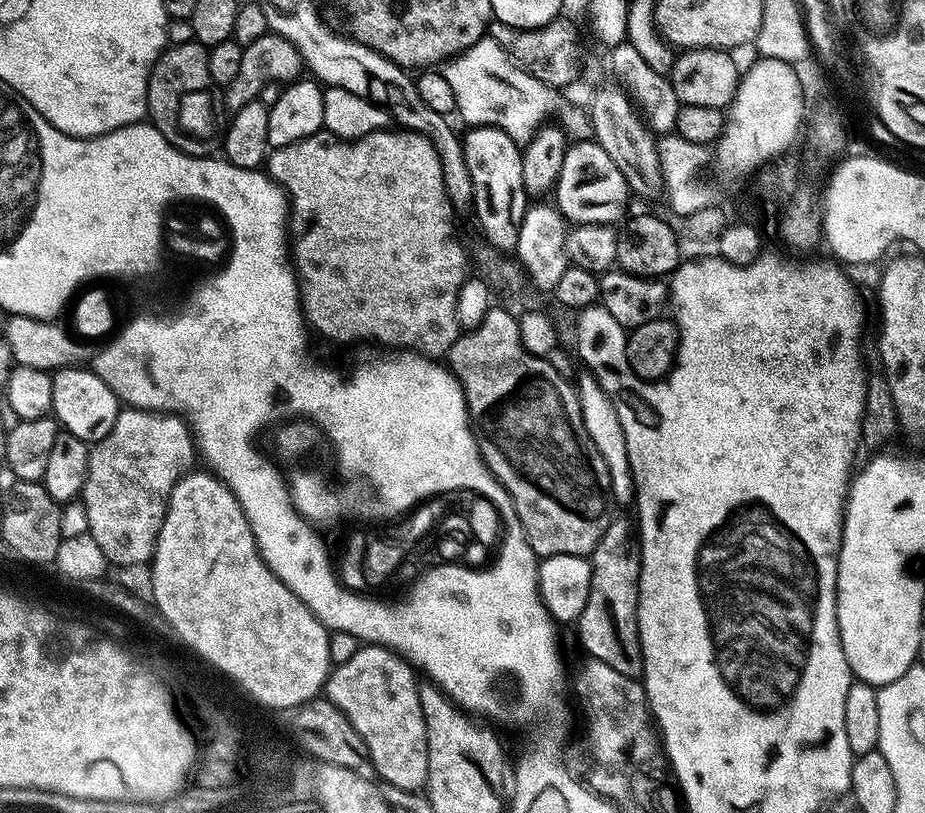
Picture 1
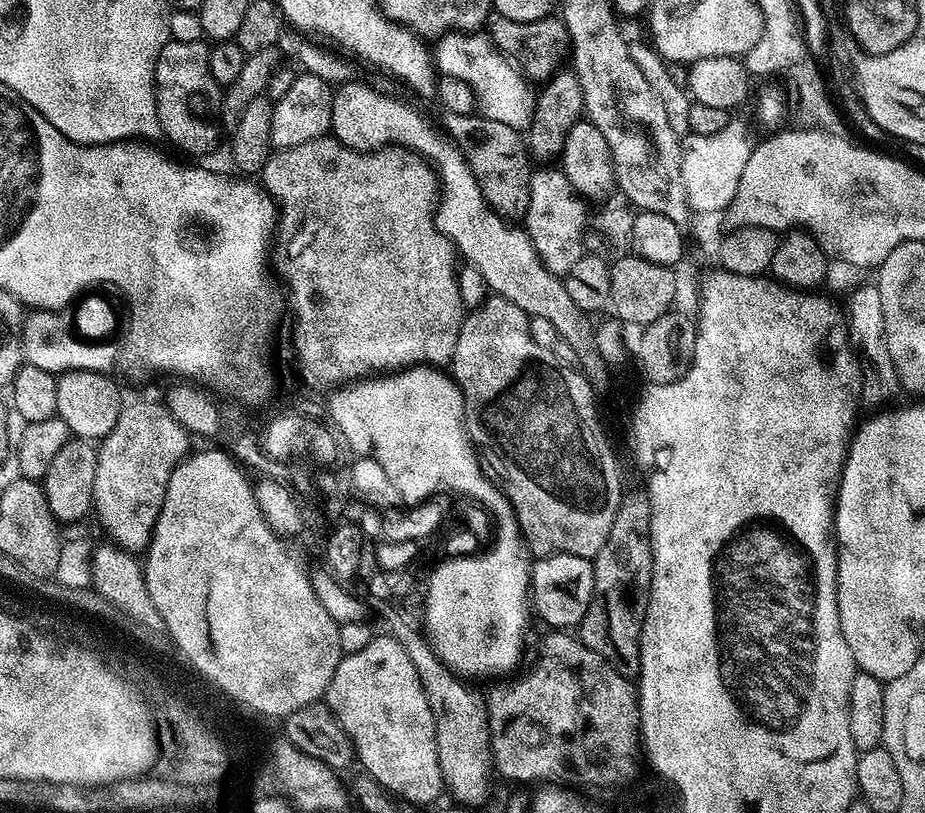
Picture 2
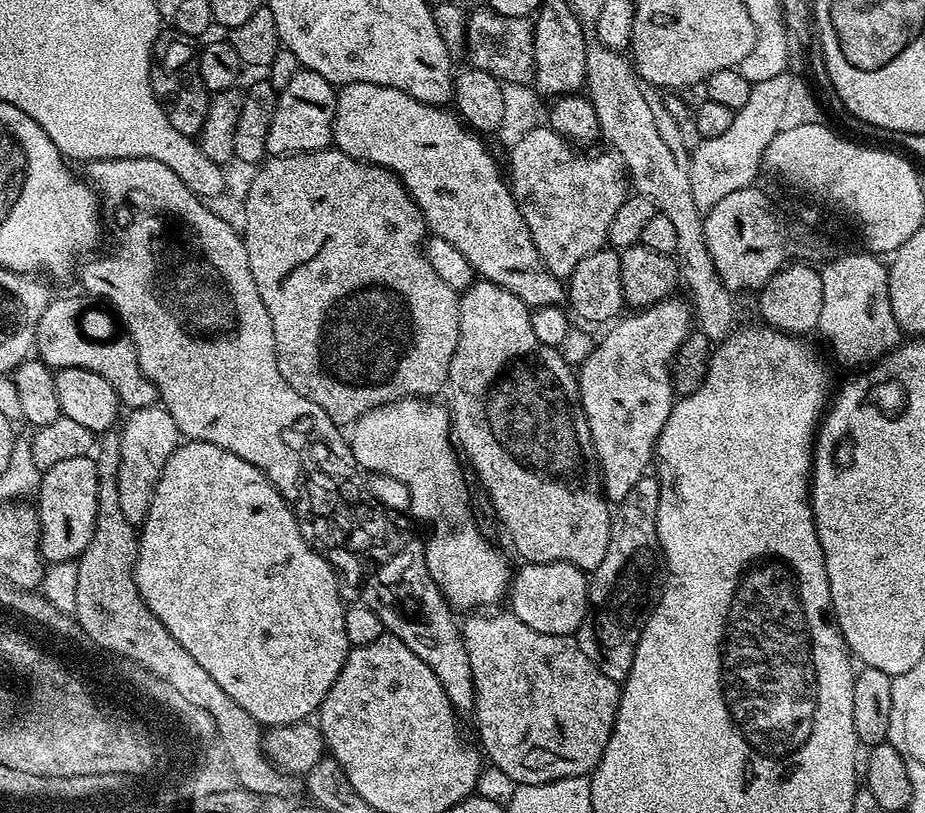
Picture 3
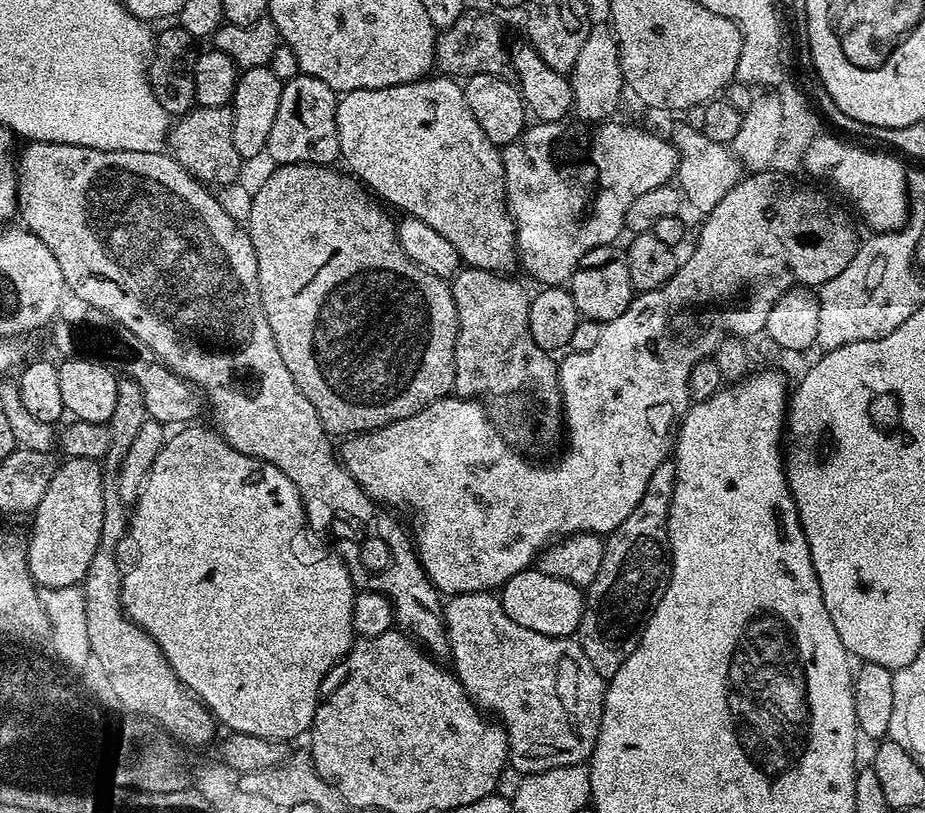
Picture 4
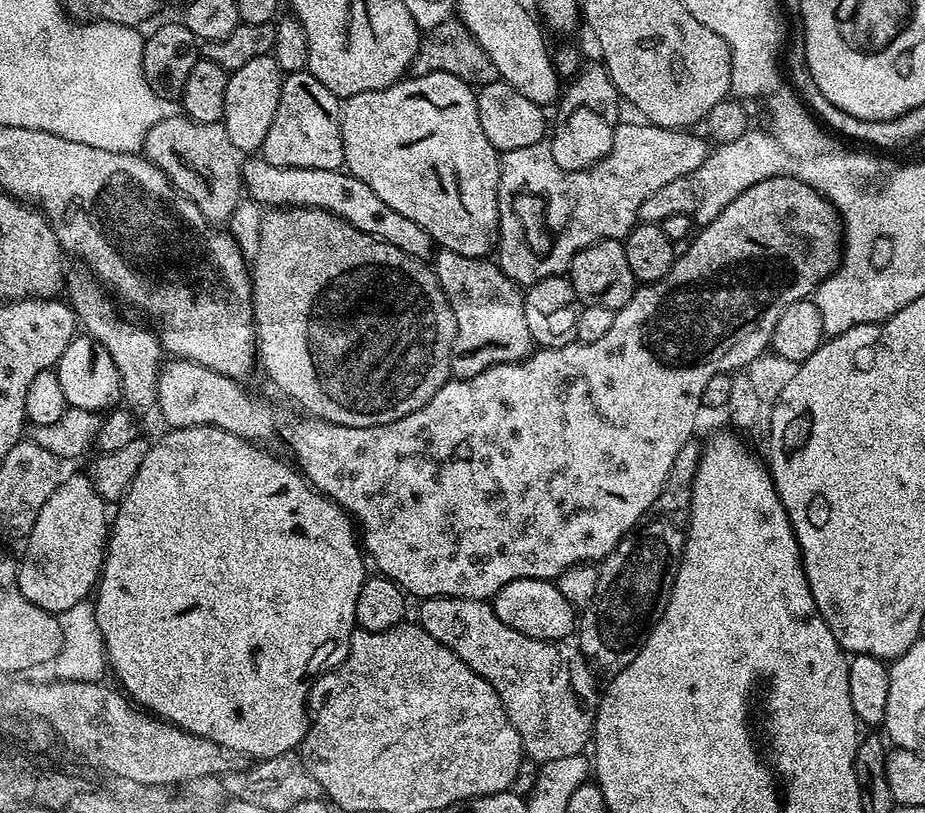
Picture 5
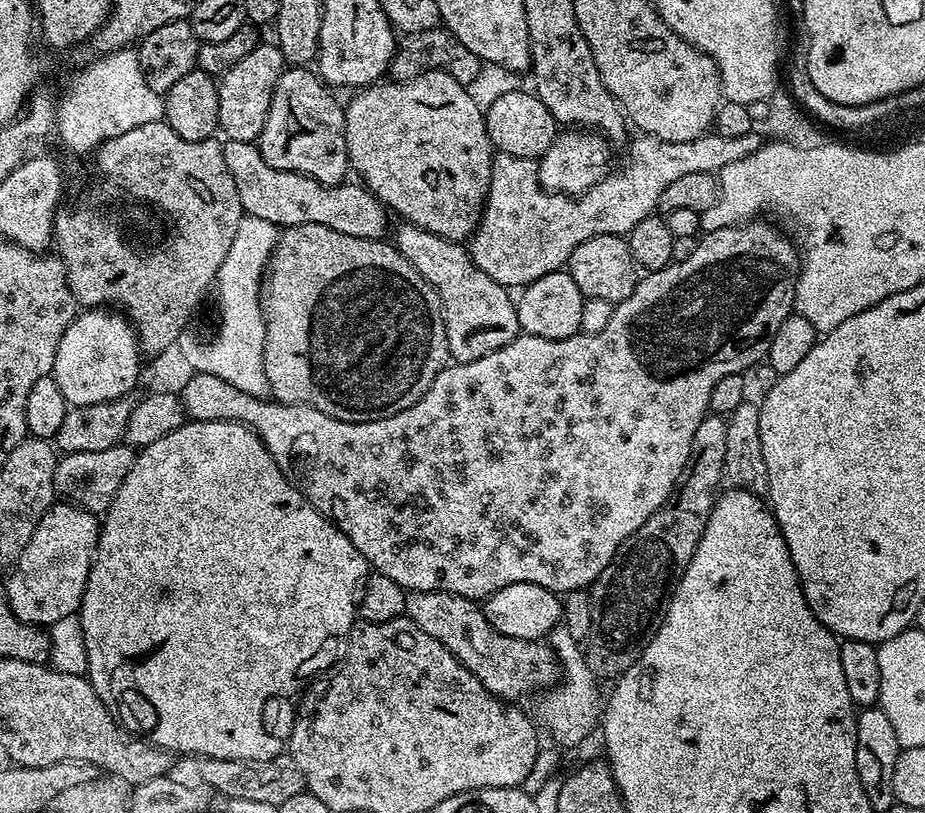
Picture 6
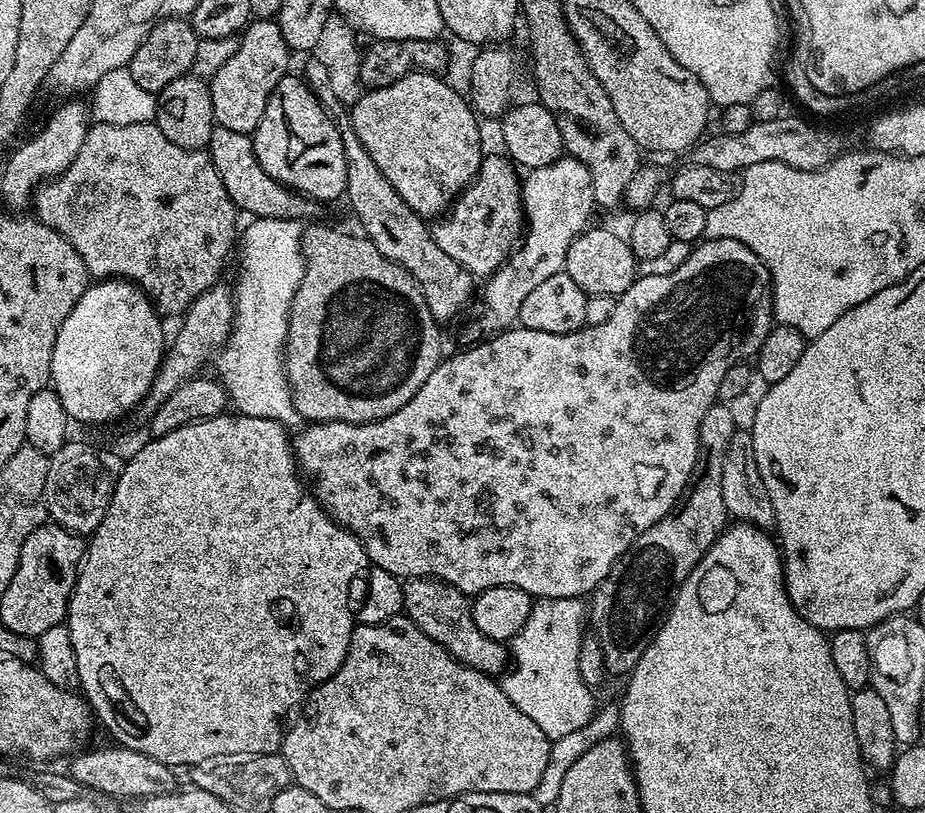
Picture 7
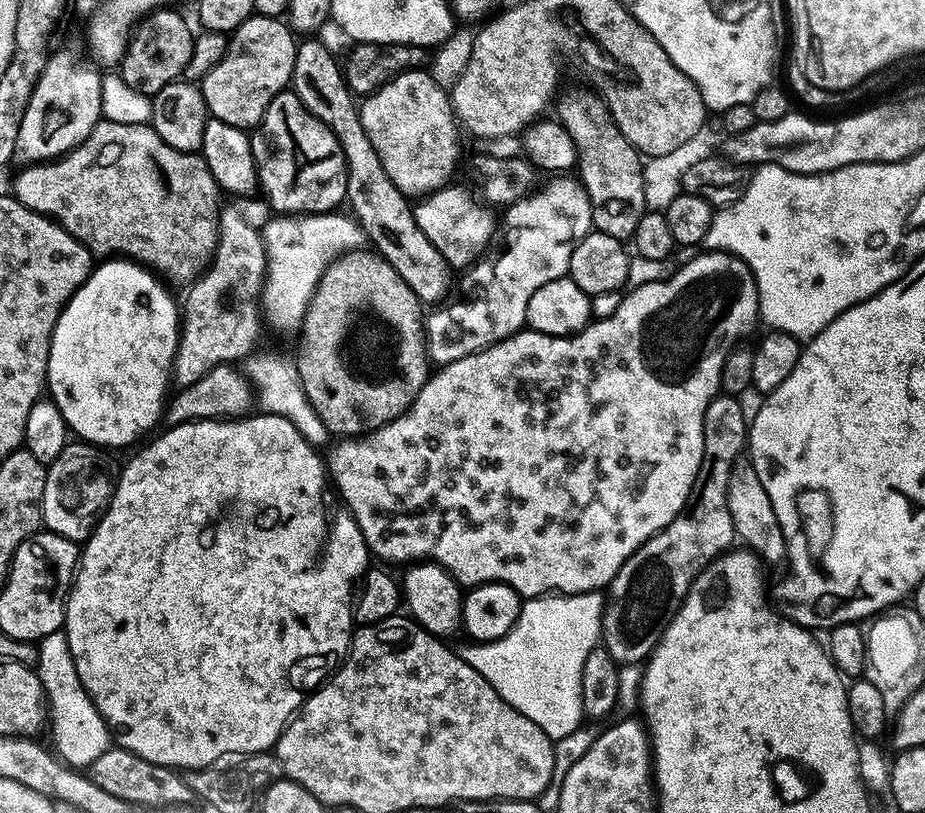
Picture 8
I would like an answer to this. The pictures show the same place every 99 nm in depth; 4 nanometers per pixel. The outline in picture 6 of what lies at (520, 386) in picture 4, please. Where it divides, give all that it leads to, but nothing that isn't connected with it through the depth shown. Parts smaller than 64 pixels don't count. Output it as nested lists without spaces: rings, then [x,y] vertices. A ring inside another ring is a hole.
[[[407,222],[397,225],[394,228],[397,250],[438,294],[448,339],[448,355],[455,363],[474,362],[514,342],[514,338],[521,335],[513,293],[494,282],[486,270],[478,270],[463,243],[443,240],[438,234],[430,234]]]

